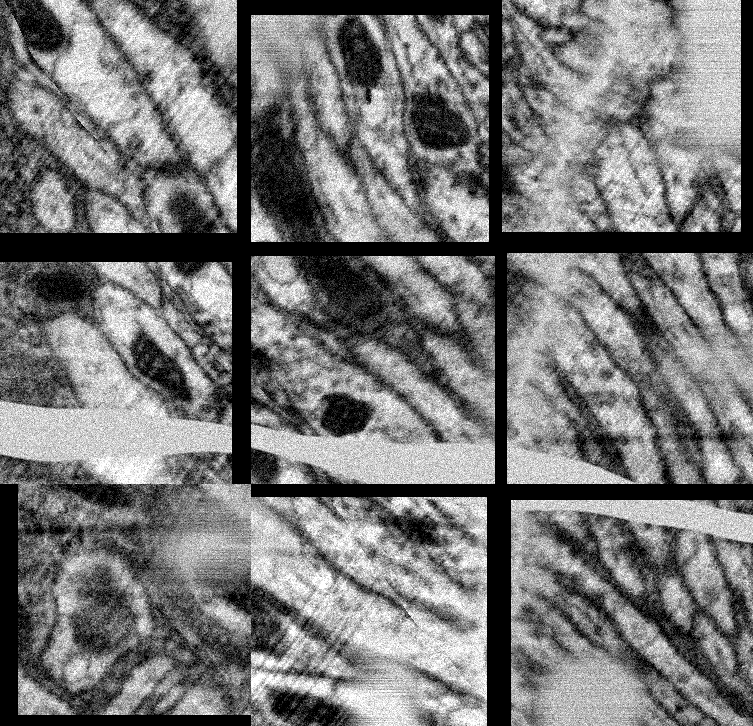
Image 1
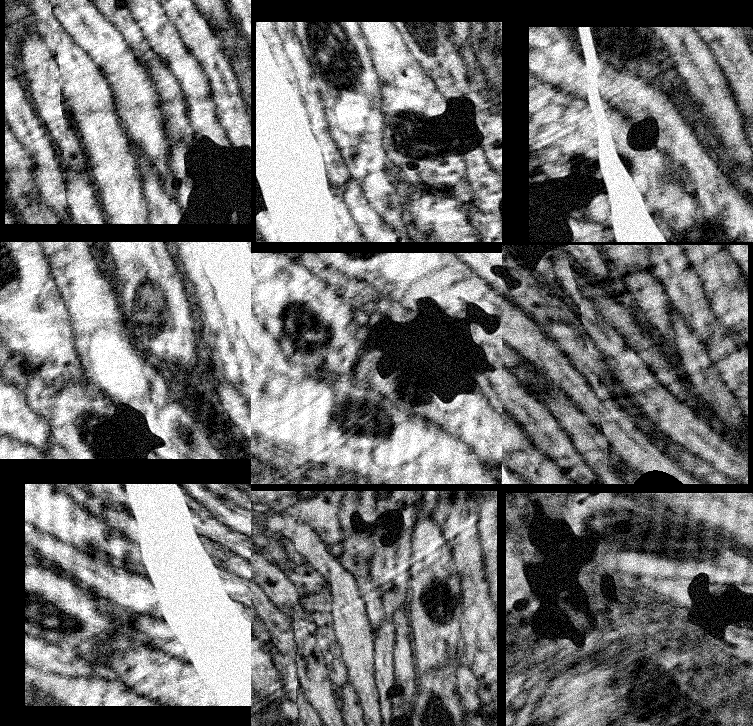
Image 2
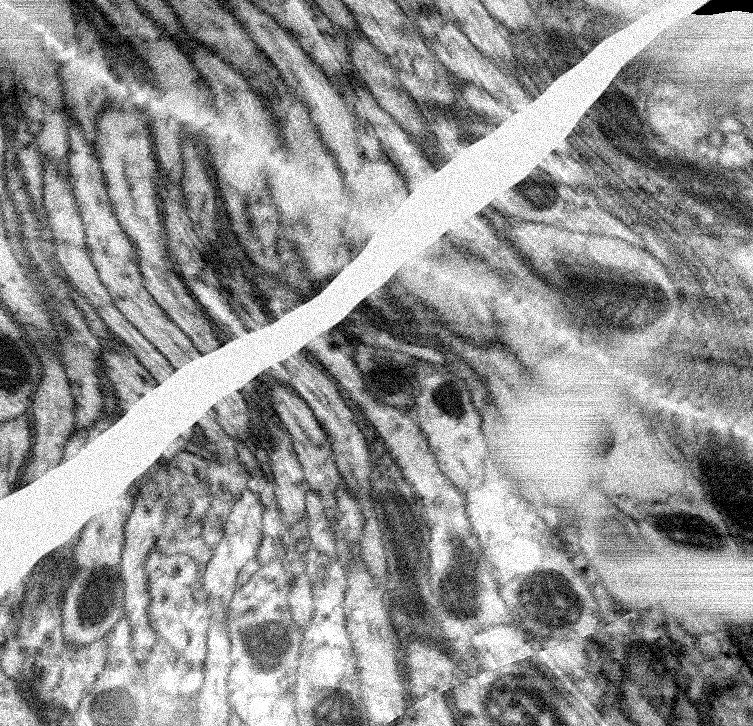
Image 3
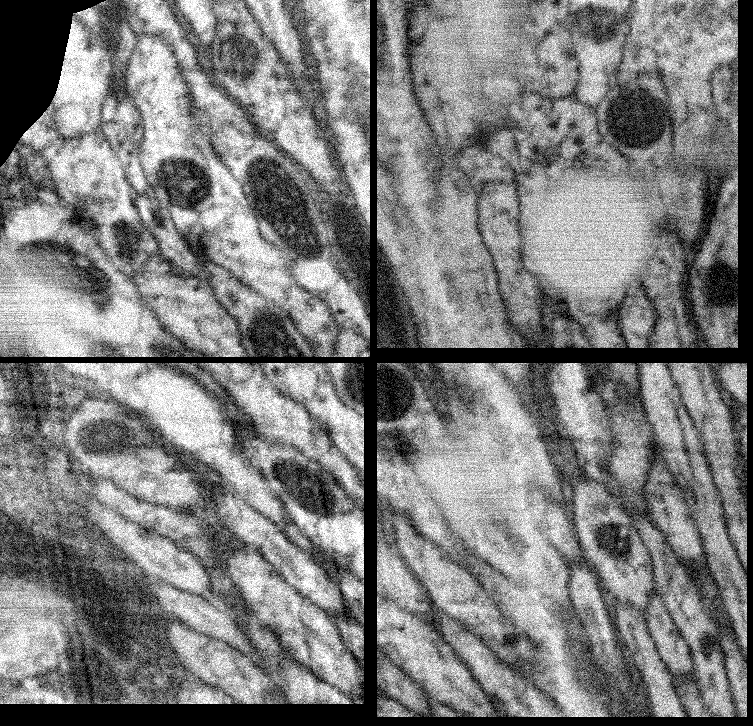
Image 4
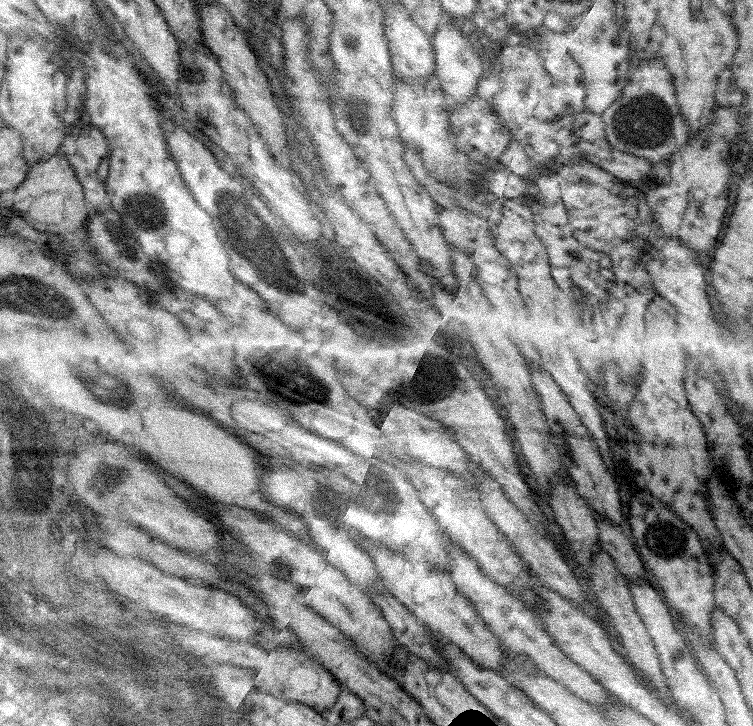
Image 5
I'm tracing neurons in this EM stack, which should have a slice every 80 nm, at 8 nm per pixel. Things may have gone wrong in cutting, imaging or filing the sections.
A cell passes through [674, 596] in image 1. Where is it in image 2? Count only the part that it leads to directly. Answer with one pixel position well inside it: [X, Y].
[653, 299]

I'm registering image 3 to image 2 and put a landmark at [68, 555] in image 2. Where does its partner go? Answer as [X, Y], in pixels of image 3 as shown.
[415, 179]

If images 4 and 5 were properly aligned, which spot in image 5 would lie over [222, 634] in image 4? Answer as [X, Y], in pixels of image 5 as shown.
[302, 650]

